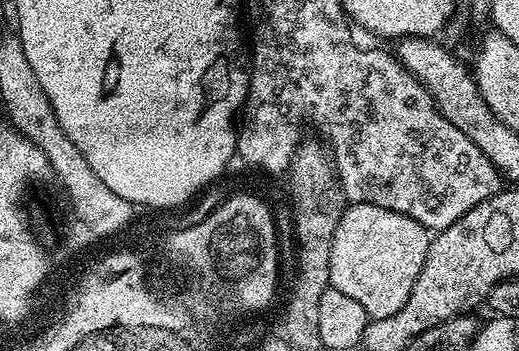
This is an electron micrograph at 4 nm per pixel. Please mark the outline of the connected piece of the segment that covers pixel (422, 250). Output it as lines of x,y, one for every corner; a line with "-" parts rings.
355,202
346,205
333,237
330,287
343,292
343,296
351,296
351,300
359,303
370,319
395,316
403,308
403,304
407,304
407,296
411,296
411,288
415,288
415,280
419,280
419,272
427,260
430,241
430,231
426,230
423,224
411,220
411,216
403,216
399,212
391,212
375,204

